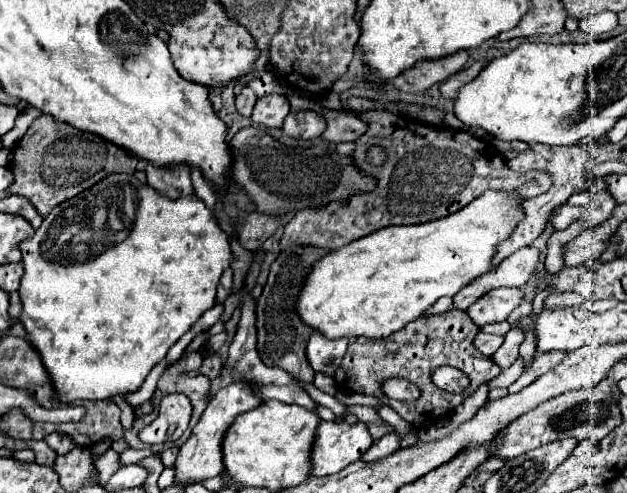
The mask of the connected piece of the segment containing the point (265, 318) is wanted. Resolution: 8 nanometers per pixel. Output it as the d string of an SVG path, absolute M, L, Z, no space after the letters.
M291 245L283 249L277 259L271 265L267 285L263 287L263 293L257 301L257 349L261 355L261 361L269 367L281 367L299 381L313 381L313 369L309 369L309 361L305 357L307 341L313 333L311 327L305 325L305 321L299 317L297 299L305 285L307 275L311 273L313 263L317 263L321 257L325 257L329 251L313 247L313 245Z

